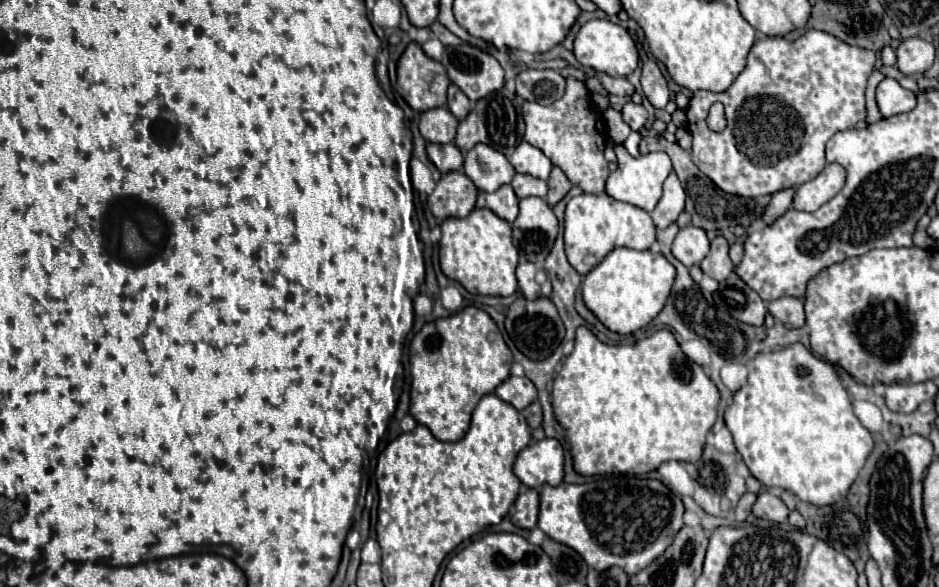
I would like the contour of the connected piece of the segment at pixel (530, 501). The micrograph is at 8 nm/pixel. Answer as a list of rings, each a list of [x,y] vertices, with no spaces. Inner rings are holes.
[[[524,488],[512,506],[512,524],[532,530],[538,520],[538,492]]]

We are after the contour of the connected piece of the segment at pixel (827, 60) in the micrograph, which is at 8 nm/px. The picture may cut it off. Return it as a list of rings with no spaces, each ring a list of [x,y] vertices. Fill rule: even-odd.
[[[808,30],[804,36],[800,36],[796,42],[788,42],[786,38],[762,38],[758,40],[750,54],[748,54],[748,62],[746,62],[746,68],[740,72],[740,76],[734,80],[734,84],[726,90],[726,92],[720,92],[720,94],[714,94],[714,92],[696,92],[692,98],[690,98],[690,106],[686,110],[686,116],[688,116],[688,132],[692,134],[692,160],[694,164],[716,184],[720,186],[720,190],[724,190],[726,194],[736,194],[736,196],[742,196],[742,198],[758,198],[758,196],[766,196],[766,194],[774,194],[778,190],[784,190],[784,188],[790,188],[790,186],[800,186],[808,180],[812,180],[824,166],[826,166],[826,160],[824,160],[824,146],[826,142],[840,130],[848,130],[852,128],[856,122],[864,120],[866,118],[866,108],[864,108],[864,90],[866,90],[866,80],[868,76],[872,74],[874,70],[874,62],[876,62],[876,56],[870,52],[870,50],[864,50],[864,48],[858,48],[858,46],[848,46],[844,42],[840,42],[838,38],[826,34],[826,32],[820,32],[820,30]],[[714,102],[722,102],[724,104],[724,110],[726,110],[726,120],[728,120],[728,126],[724,132],[712,132],[708,126],[706,126],[706,116],[708,116],[708,110]]]

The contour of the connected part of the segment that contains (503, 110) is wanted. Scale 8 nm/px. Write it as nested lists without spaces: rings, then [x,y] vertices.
[[[506,88],[500,92],[492,92],[490,96],[478,100],[476,106],[472,108],[472,112],[458,124],[456,146],[462,152],[468,152],[468,150],[472,150],[472,146],[482,142],[482,144],[492,146],[494,150],[500,150],[506,158],[510,158],[512,150],[516,150],[518,138],[522,140],[522,136],[524,136],[524,120],[520,114],[520,106],[522,106],[522,102],[518,104],[516,94],[512,96]]]

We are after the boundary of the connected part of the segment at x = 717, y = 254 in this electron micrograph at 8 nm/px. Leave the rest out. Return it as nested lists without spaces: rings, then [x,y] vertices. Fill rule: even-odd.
[[[716,236],[710,242],[710,252],[708,256],[702,260],[700,264],[702,272],[710,278],[714,278],[716,282],[722,282],[734,268],[734,264],[728,258],[728,242],[722,236]]]

